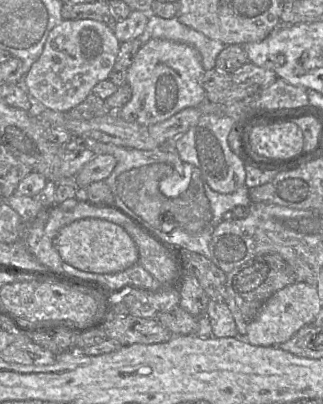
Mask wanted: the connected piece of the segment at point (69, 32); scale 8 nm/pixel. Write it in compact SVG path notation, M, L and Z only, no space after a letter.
M93 19L62 20L50 31L40 57L23 76L23 87L50 110L68 112L82 103L98 82L108 79L114 67L121 43L112 27Z

